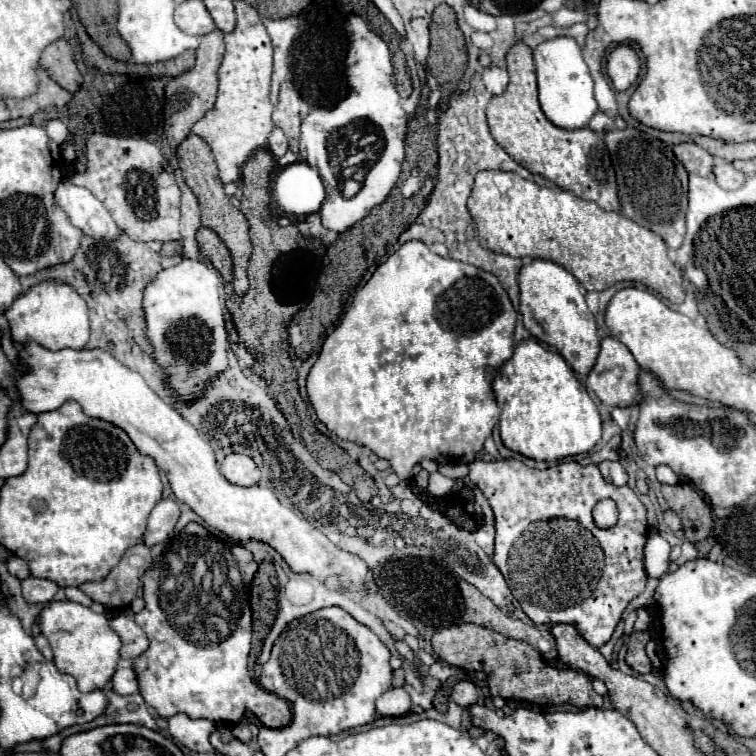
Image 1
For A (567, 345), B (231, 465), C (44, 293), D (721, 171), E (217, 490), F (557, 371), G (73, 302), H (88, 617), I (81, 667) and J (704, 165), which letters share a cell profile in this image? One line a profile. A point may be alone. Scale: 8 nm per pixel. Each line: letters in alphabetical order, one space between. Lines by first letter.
A
B
C G
D
E
F
H I
J

